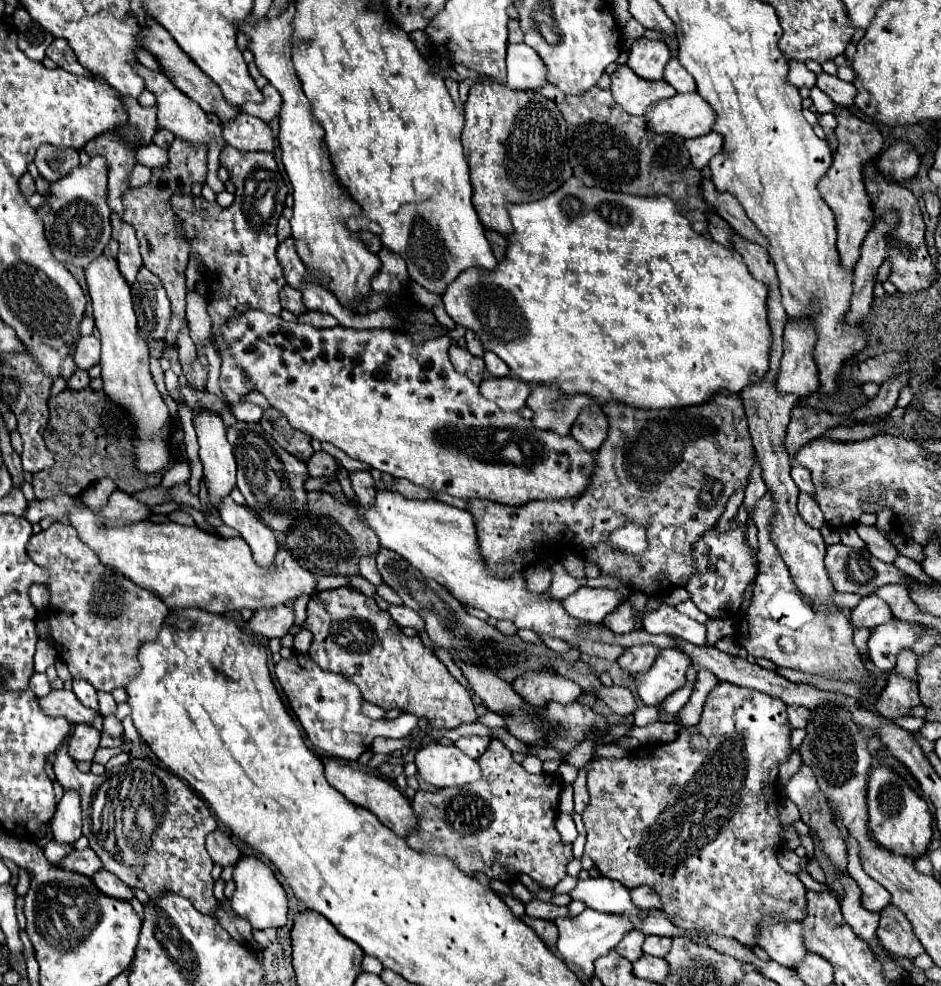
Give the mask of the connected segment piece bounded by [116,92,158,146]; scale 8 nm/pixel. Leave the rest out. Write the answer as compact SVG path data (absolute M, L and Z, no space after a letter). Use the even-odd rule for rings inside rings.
M116 92L118 98L124 102L124 106L128 106L128 122L132 122L132 126L136 126L140 130L140 134L144 134L144 146L148 146L156 134L158 122L156 122L156 106L150 108L142 108L138 104L138 100L128 98L120 92Z

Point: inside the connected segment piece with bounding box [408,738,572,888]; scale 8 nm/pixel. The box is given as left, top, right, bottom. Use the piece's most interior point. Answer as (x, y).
(503, 826)

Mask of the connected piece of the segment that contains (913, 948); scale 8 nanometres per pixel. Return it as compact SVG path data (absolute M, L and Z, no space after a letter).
M886 906L880 912L880 926L876 936L882 948L898 958L914 960L918 954L924 954L924 946L916 938L908 918L894 906Z

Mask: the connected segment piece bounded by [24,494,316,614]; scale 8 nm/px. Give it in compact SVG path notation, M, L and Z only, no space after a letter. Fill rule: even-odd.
M68 494L30 502L24 518L32 524L46 516L68 518L80 540L96 550L104 564L120 570L140 588L154 592L170 610L200 608L212 614L228 614L248 608L254 612L316 594L314 576L300 568L286 549L276 552L274 568L264 568L254 562L252 552L242 538L218 538L198 526L180 526L174 522L152 524L148 520L104 530L96 522L96 512L90 508L78 508L76 502L78 498Z

